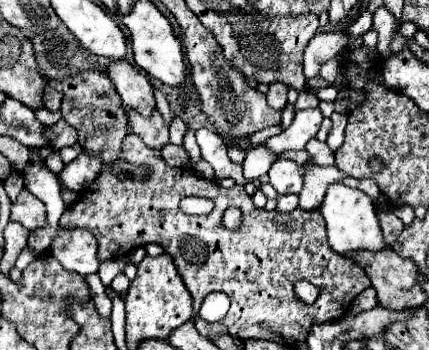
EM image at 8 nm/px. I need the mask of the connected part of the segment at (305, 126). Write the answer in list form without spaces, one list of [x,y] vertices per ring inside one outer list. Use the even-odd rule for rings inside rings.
[[[304,109],[296,111],[296,117],[288,129],[284,129],[280,135],[270,137],[264,145],[272,149],[274,153],[290,151],[290,149],[304,149],[304,145],[316,137],[320,123],[322,123],[320,109]]]

